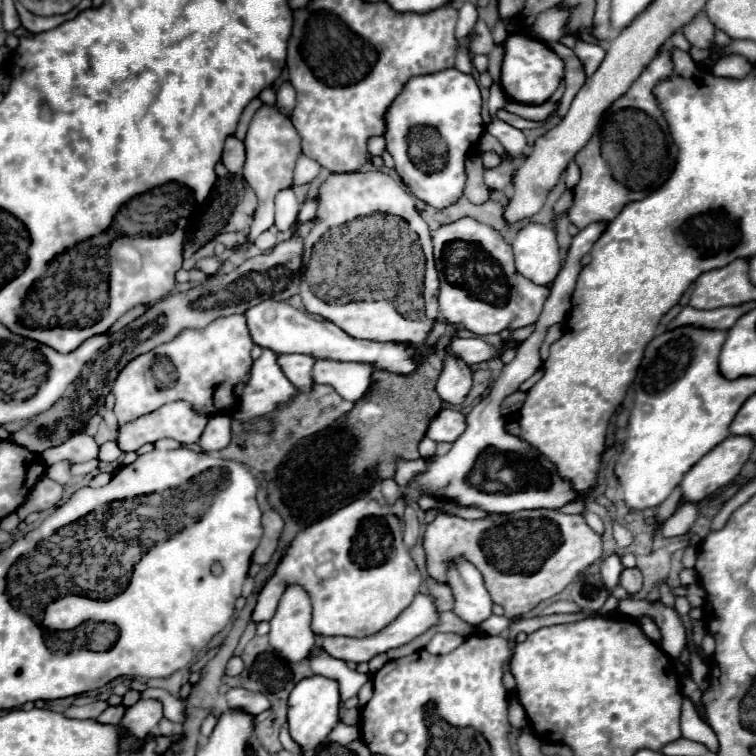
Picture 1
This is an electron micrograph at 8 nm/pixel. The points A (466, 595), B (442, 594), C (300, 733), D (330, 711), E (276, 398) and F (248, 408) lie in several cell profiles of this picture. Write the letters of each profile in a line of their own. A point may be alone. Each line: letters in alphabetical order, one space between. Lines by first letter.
A
B
C D
E F

